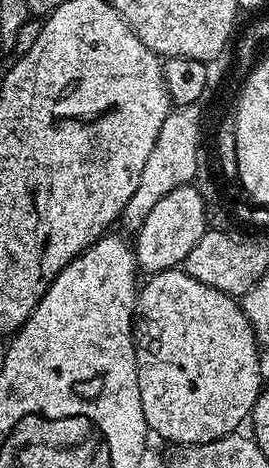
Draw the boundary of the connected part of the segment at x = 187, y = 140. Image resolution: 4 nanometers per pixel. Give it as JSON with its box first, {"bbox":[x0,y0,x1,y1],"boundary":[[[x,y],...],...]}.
{"bbox":[121,104,199,233],"boundary":[[[199,104],[175,106],[165,122],[161,122],[161,134],[157,134],[157,142],[153,142],[145,170],[141,170],[141,182],[137,182],[137,191],[129,198],[129,206],[125,206],[121,217],[121,224],[128,228],[128,233],[138,232],[149,210],[153,210],[169,190],[177,190],[177,186],[185,186],[196,179],[194,176],[199,172],[199,110]]]}

